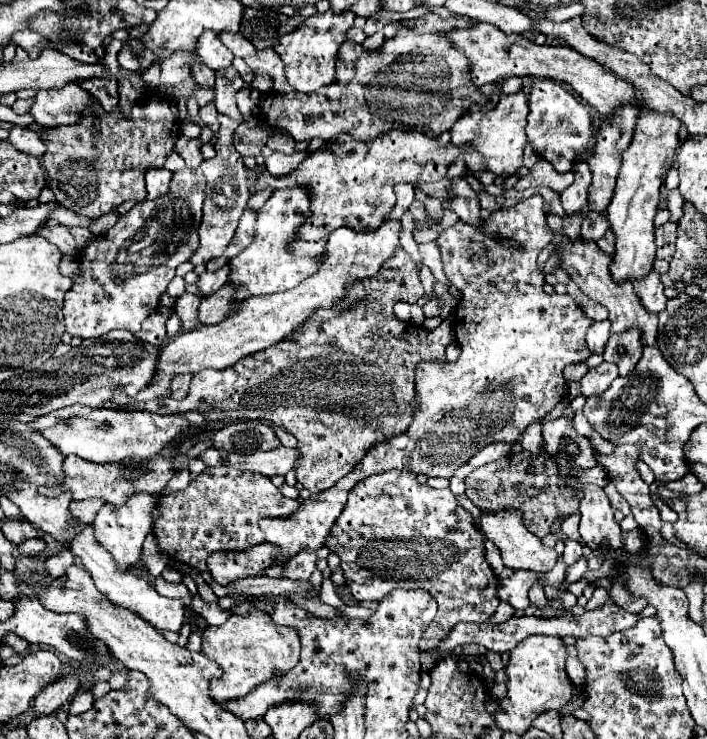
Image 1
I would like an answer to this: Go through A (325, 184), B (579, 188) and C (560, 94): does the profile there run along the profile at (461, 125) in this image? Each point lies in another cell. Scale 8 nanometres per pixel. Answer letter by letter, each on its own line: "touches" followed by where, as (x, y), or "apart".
A: touches (457, 145)
B: apart
C: touches (526, 117)

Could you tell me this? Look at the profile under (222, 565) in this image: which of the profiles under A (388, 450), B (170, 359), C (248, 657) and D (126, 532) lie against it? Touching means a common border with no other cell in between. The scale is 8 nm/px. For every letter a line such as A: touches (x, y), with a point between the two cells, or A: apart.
A: touches (274, 547)
B: apart
C: apart
D: apart

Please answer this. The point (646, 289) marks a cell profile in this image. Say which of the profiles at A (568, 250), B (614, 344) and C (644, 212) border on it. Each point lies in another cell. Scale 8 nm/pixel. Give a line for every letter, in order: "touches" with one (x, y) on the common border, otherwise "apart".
A: touches (641, 301)
B: apart
C: touches (642, 276)

